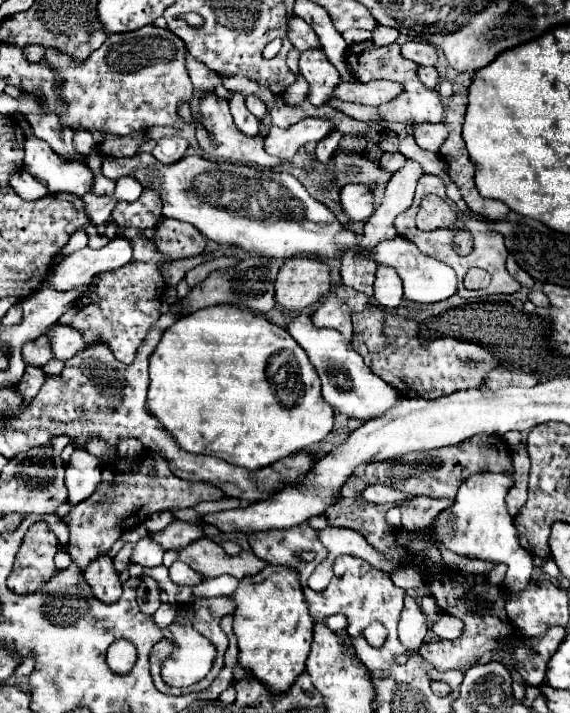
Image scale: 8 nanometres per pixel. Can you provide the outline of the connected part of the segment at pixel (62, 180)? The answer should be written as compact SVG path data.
M29 136L25 142L25 170L45 182L45 186L55 192L71 192L83 196L93 186L93 170L83 158L61 158L51 146L37 138Z

